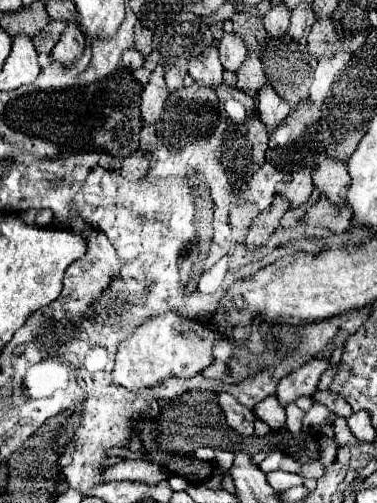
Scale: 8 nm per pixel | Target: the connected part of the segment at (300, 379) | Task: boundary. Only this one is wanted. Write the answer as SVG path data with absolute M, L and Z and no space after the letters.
M313 358L307 364L303 364L301 368L293 370L291 374L287 374L279 386L277 386L277 398L281 404L293 402L299 396L313 396L319 384L321 374L331 366L329 358Z

